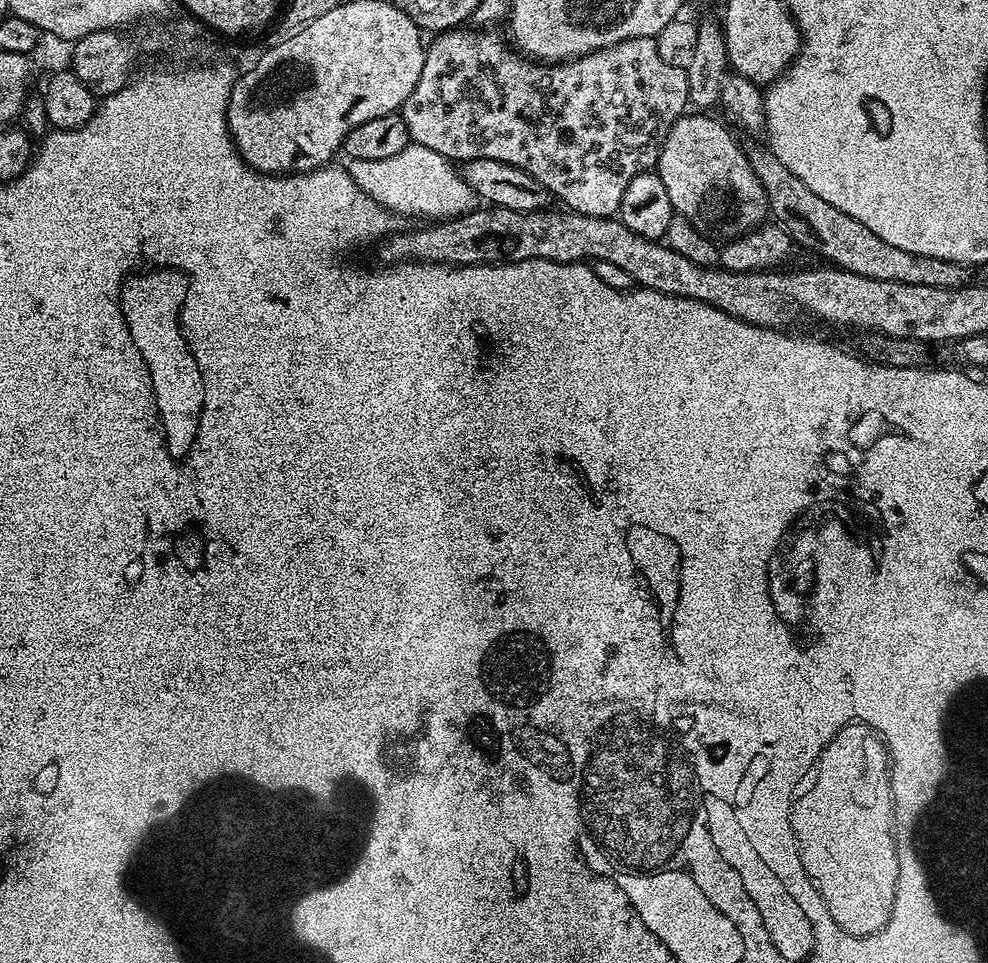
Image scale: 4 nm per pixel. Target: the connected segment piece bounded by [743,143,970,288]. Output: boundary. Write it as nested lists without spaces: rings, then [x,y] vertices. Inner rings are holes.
[[[745,143],[743,145],[744,153],[750,166],[754,166],[754,174],[758,174],[758,182],[762,182],[762,186],[766,190],[771,219],[787,230],[788,235],[799,247],[801,244],[804,248],[810,248],[818,255],[825,256],[828,259],[825,261],[831,265],[845,268],[847,272],[862,274],[866,278],[874,278],[882,282],[902,282],[910,286],[934,286],[935,288],[962,288],[969,283],[968,271],[970,268],[967,263],[943,256],[926,256],[920,250],[899,248],[899,246],[890,246],[890,242],[882,242],[882,238],[878,238],[873,230],[868,230],[862,222],[858,222],[858,218],[850,218],[850,214],[838,210],[838,206],[830,206],[830,202],[826,202],[826,198],[818,198],[818,194],[814,194],[814,190],[810,190],[810,186],[806,186],[806,182],[802,182],[802,178],[790,174],[790,170],[786,170],[786,166],[782,166],[782,162],[778,162],[778,158],[772,153],[771,148],[763,143],[760,144]]]

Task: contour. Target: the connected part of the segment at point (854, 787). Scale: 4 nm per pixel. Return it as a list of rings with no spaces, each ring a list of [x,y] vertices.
[[[847,724],[821,750],[806,783],[792,801],[792,833],[804,873],[820,891],[830,918],[846,934],[872,936],[892,916],[899,876],[898,846],[892,832],[894,805],[888,749],[869,724]]]

